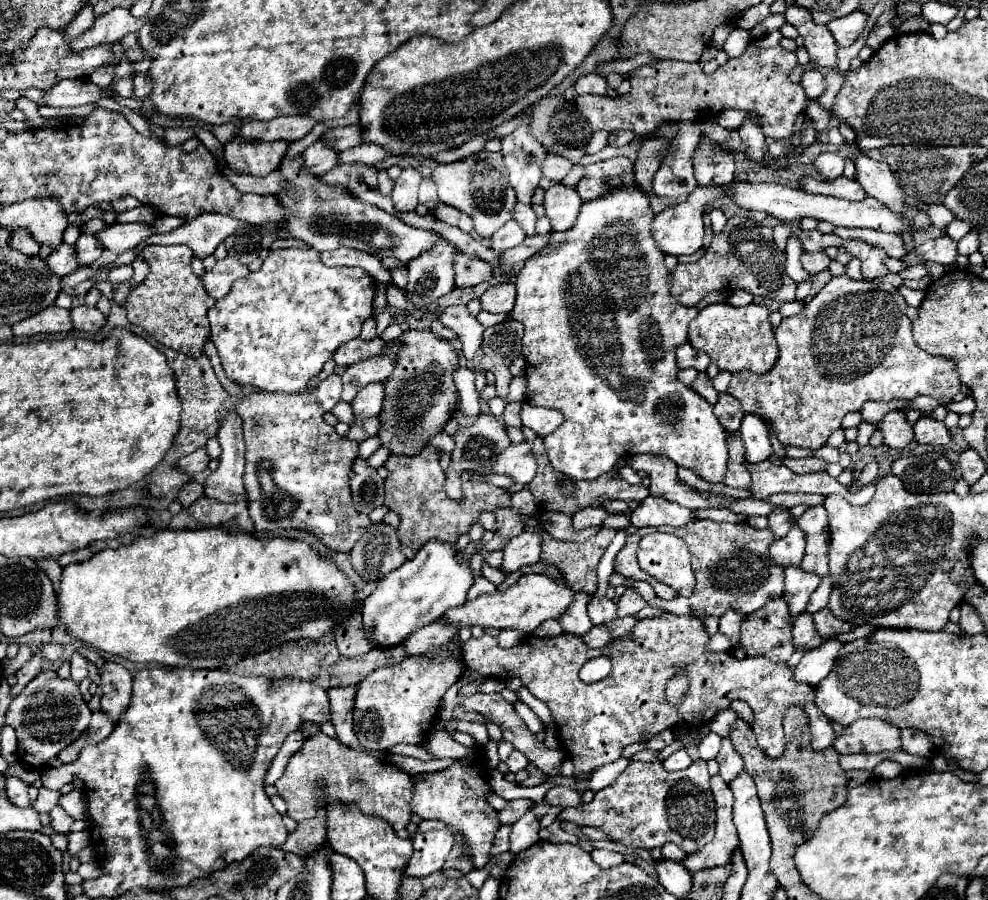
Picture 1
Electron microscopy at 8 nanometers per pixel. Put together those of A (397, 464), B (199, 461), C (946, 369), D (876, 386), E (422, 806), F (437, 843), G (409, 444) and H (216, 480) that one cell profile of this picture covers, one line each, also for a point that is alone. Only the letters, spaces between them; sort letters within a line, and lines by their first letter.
A
B
C D
E
F
G
H

